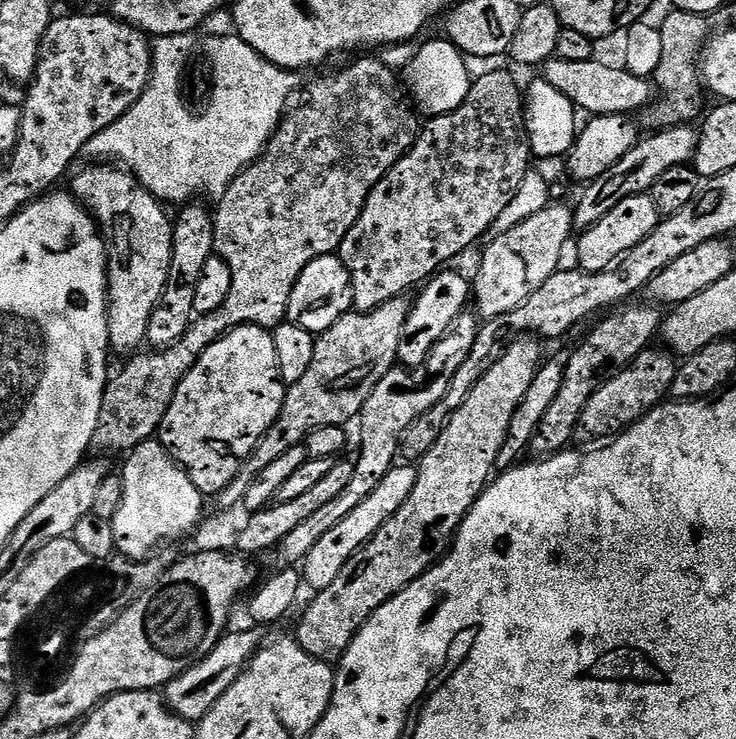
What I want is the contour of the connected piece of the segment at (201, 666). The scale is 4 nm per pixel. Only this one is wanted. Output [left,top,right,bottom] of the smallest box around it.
[162,631,262,722]

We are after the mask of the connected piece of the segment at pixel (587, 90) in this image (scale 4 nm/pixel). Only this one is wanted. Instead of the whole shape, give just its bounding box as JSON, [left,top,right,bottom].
[542,58,658,117]

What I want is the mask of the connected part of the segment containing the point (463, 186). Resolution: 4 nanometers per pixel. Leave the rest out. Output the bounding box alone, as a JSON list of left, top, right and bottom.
[339,68,534,312]

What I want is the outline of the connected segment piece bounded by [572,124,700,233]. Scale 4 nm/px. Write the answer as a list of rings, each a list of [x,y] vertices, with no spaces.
[[[677,124],[674,128],[661,128],[645,135],[636,143],[634,150],[626,154],[626,158],[610,166],[606,174],[602,174],[585,187],[588,189],[581,194],[580,201],[574,204],[572,223],[575,231],[582,233],[590,226],[602,222],[602,218],[606,218],[606,214],[610,214],[610,210],[614,210],[618,202],[626,202],[626,198],[651,193],[652,187],[656,185],[658,178],[662,178],[662,174],[666,174],[666,170],[674,170],[674,166],[683,164],[691,165],[696,159],[699,142],[700,132],[696,128],[692,129],[688,124]]]

